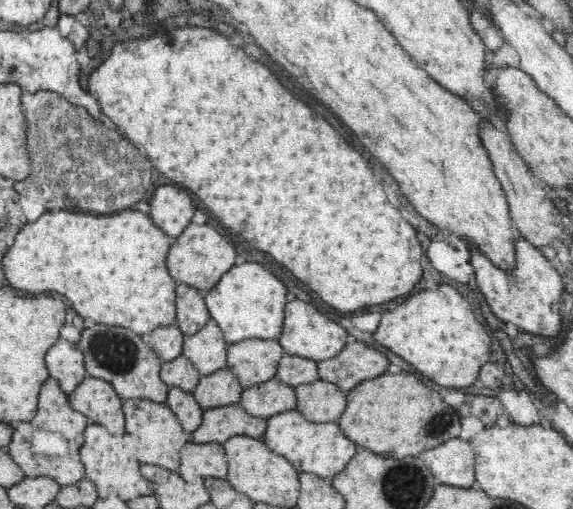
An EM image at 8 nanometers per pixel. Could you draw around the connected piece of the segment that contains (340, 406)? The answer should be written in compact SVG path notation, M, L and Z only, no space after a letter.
M322 379L293 387L296 407L307 420L314 423L336 423L344 413L346 392Z

